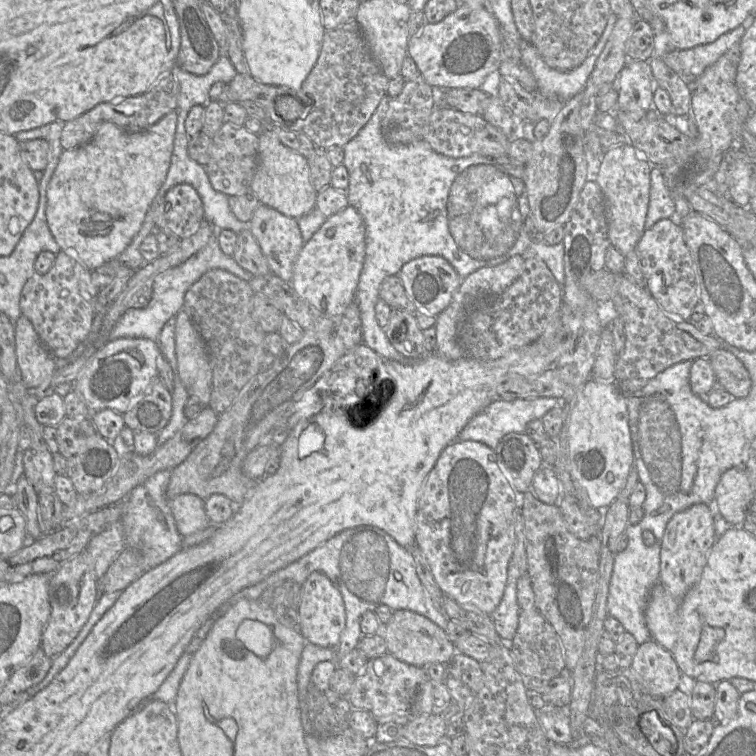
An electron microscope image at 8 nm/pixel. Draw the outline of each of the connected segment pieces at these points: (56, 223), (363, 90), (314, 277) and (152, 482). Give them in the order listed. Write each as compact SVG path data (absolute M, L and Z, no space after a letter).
M175 111L166 114L151 127L139 133L127 133L114 123L106 121L99 125L94 137L88 143L73 149L63 150L48 186L46 205L46 220L49 230L62 251L73 254L89 270L97 269L124 251L141 228L148 208L166 178L171 162L176 126L177 113Z
M355 19L324 33L319 57L299 89L286 86L267 85L250 74L237 74L219 96L222 104L252 101L267 113L273 125L285 130L300 132L308 136L317 149L344 147L365 126L381 99L387 95L389 79L374 59L365 36Z
M347 205L341 211L327 218L320 229L301 249L290 281L295 292L312 306L332 319L342 316L346 308L356 300L356 290L365 257L365 225L358 211Z
M161 470L135 487L123 500L120 521L127 548L136 549L143 560L144 570L165 562L183 548L183 537L177 530L175 519L167 498L167 488L172 470Z

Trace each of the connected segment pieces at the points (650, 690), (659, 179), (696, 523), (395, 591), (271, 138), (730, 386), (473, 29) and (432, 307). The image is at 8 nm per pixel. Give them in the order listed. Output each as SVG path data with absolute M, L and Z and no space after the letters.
M651 639L639 645L630 668L643 690L655 698L672 693L686 682L673 655Z
M653 166L650 173L650 197L645 221L645 229L651 228L662 219L674 216L675 204L665 183L659 166Z
M694 504L676 513L666 525L661 541L659 582L678 601L682 600L699 580L716 542L713 511L713 505Z
M362 525L341 531L298 560L273 572L260 582L242 589L204 621L186 647L185 652L191 655L196 653L216 620L237 600L242 598L257 600L267 587L277 587L285 581L302 584L314 571L326 575L340 591L344 601L346 623L336 648L336 659L357 647L362 637L360 629L362 615L367 611L373 611L379 605L387 605L394 611L416 612L443 630L446 629L450 620L421 584L410 552L384 530L371 525Z
M271 124L270 127L264 127L258 138L258 168L250 189L260 205L269 206L294 219L308 214L316 207L317 191L310 180L307 158L285 146L271 130Z
M725 348L716 350L708 357L717 380L735 398L744 398L750 391L752 381L744 364Z
M464 4L441 21L426 23L408 41L408 55L412 57L425 82L442 89L478 89L486 77L499 70L502 42L500 26L485 9L474 9Z
M424 255L408 261L398 275L417 311L432 316L439 315L450 304L462 280L450 263L437 255Z

